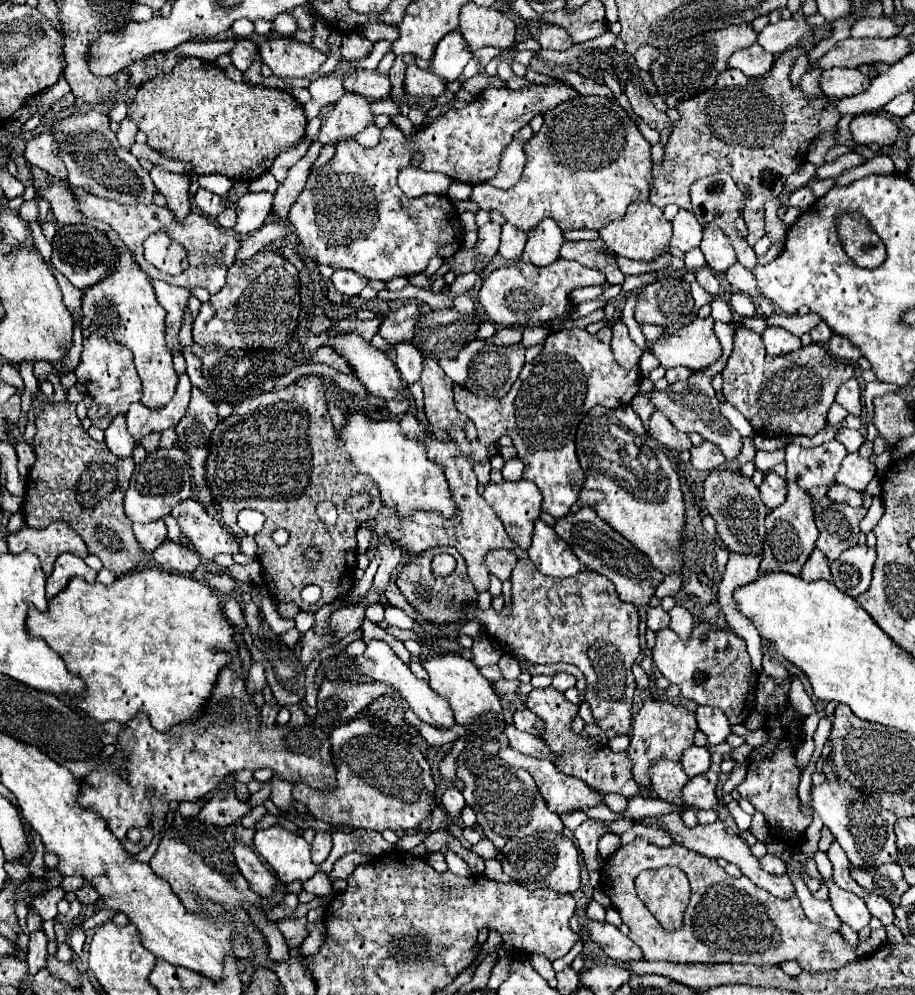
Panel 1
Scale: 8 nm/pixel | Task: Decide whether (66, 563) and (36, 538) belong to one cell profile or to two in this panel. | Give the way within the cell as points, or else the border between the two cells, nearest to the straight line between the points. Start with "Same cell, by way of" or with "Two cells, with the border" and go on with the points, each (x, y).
Two cells, with the border (47, 576), (52, 574), (54, 563), (62, 553), (73, 553), (84, 560)

